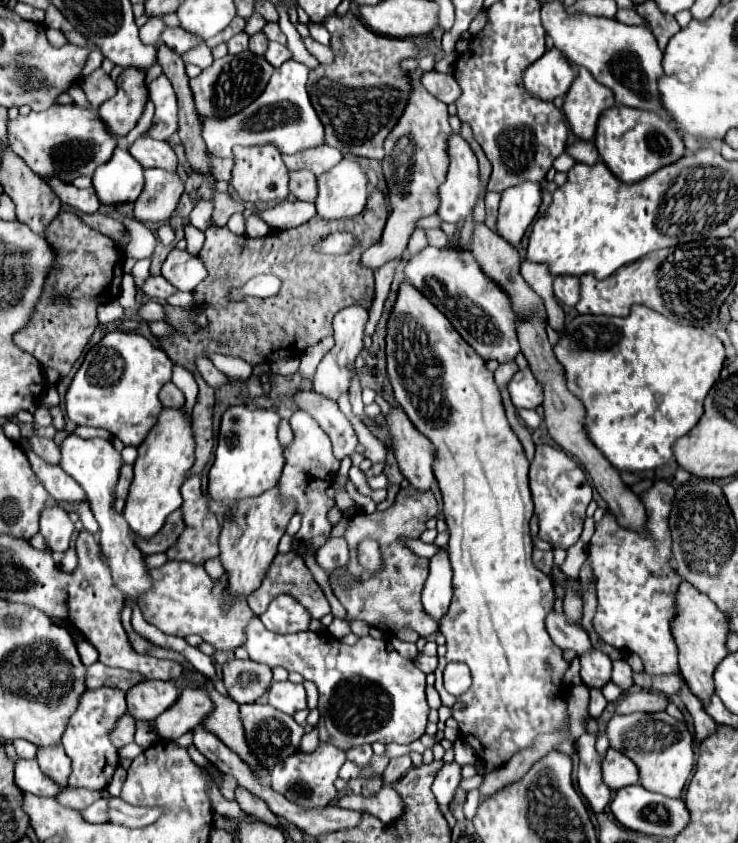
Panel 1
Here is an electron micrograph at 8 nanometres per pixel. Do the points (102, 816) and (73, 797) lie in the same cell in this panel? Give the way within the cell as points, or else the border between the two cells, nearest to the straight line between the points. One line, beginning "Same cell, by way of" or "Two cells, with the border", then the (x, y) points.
Two cells, with the border (81, 811), (84, 811), (86, 808), (88, 808), (88, 806), (91, 806), (92, 804), (94, 804), (94, 802), (100, 800), (101, 797)

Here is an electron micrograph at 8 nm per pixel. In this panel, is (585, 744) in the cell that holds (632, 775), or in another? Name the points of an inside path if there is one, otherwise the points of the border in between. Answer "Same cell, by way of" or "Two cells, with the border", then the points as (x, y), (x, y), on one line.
Two cells, with the border (603, 758), (601, 763), (602, 780), (604, 781), (604, 784), (606, 784), (606, 786), (608, 786), (608, 788), (610, 788), (610, 790), (614, 792)

